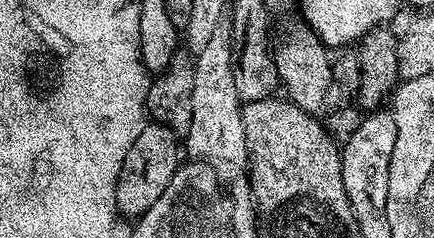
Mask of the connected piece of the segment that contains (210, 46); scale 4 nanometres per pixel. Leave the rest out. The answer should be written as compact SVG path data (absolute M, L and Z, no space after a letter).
M228 25L215 28L208 44L196 51L193 71L195 88L191 91L191 128L183 136L183 150L197 160L237 162L246 157L242 100L235 88L235 41Z

